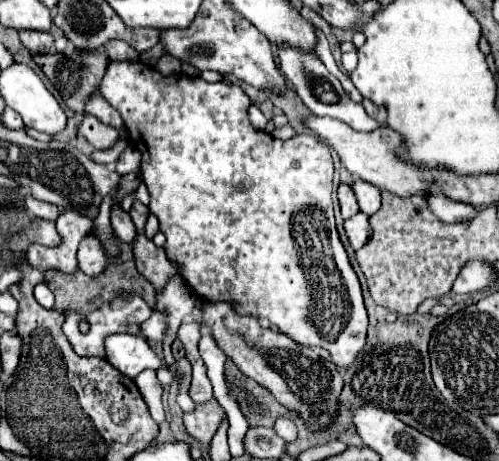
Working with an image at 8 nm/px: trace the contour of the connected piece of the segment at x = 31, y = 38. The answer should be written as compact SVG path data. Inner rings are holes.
M19 31L19 37L31 55L49 53L53 47L53 35L49 31Z

